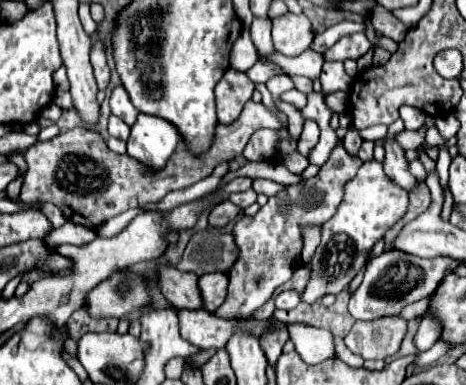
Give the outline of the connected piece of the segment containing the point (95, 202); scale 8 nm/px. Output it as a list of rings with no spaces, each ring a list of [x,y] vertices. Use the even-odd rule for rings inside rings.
[[[249,101],[237,121],[233,121],[231,125],[217,125],[211,147],[205,153],[193,155],[187,143],[181,141],[171,155],[171,161],[167,161],[167,165],[159,169],[159,173],[147,173],[147,169],[143,169],[143,165],[139,165],[127,153],[113,153],[97,131],[75,127],[49,141],[39,141],[25,151],[29,171],[25,173],[19,199],[55,203],[63,211],[67,221],[97,231],[107,219],[131,207],[159,203],[167,193],[191,187],[197,181],[209,177],[219,163],[229,163],[237,155],[241,155],[249,137],[261,127],[281,129],[283,125],[263,107],[263,103]]]

